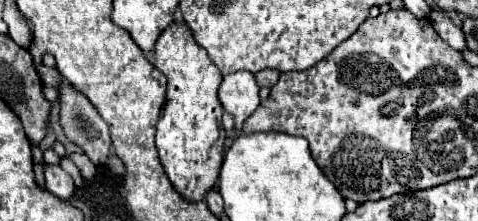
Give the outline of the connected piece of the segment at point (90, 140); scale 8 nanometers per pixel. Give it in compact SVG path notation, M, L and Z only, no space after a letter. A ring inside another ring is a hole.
M70 84L60 86L60 122L64 134L90 156L90 160L100 166L100 158L110 156L110 132L108 124L98 116L90 102L70 88Z

